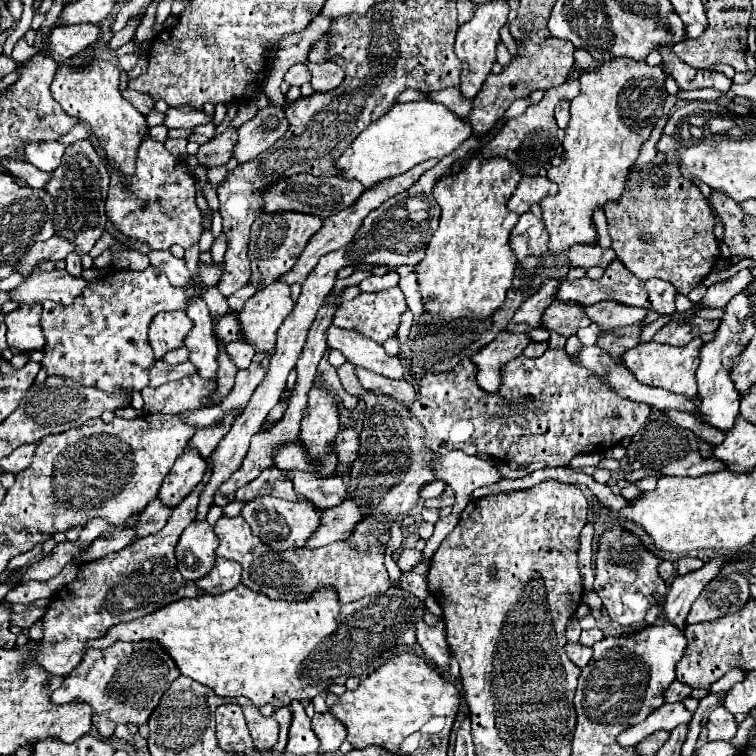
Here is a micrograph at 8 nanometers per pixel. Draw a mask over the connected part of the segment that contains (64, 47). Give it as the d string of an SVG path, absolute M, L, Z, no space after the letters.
M74 24L58 26L50 36L50 56L60 64L100 40L100 24Z

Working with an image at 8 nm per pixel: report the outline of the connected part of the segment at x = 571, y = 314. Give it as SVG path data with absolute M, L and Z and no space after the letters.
M552 302L542 314L542 328L548 332L558 332L564 338L576 334L578 328L590 326L590 318L586 318L584 308L576 302Z

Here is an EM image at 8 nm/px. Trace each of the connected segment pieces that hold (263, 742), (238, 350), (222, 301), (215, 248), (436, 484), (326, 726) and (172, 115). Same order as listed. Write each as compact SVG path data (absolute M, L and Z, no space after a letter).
M244 700L240 704L242 704L244 716L246 716L246 724L248 724L250 736L254 740L254 746L260 750L272 748L278 740L278 722L274 718L264 718L260 714L260 710L254 704L250 704L248 700Z
M230 342L226 344L226 352L230 354L230 358L234 360L234 364L242 370L242 368L248 368L252 358L254 358L254 348L246 342Z
M206 288L206 292L202 292L202 298L206 300L208 308L210 308L210 314L214 320L222 318L224 314L228 314L228 302L226 302L226 296L222 296L218 292L218 288Z
M220 234L218 240L214 240L210 252L212 252L212 260L214 260L214 264L222 264L222 260L224 260L224 252L226 252L226 236L224 236L224 234Z
M434 480L432 484L428 484L428 486L422 488L422 498L424 500L426 498L438 498L444 492L444 488L446 488L446 482L444 480Z
M318 694L312 700L314 710L316 710L316 714L312 718L312 730L318 736L318 740L322 742L320 744L322 754L324 752L336 752L346 738L346 726L330 714L330 708L326 706L324 698L326 698L326 694Z
M182 106L182 108L170 108L166 112L166 128L196 128L196 126L204 126L210 124L212 116L208 116L204 110L196 110L190 106Z

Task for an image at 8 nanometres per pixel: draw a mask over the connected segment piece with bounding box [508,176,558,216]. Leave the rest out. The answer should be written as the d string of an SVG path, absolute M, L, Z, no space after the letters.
M524 176L508 200L508 208L518 216L528 212L532 204L538 204L542 198L558 192L558 186L542 176Z

